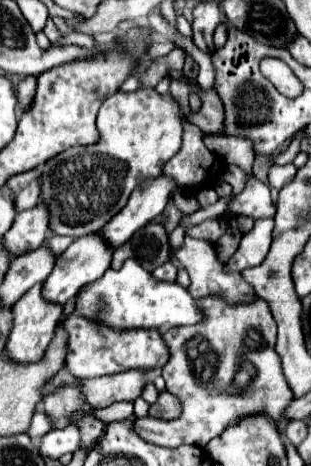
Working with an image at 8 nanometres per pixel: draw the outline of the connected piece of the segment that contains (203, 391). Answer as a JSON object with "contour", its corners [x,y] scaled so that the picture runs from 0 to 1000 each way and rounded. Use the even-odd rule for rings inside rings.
{"contour":[[[646,639],[640,648],[666,665],[666,682],[640,700],[569,700],[524,717],[550,755],[524,785],[524,811],[537,839],[588,865],[582,897],[543,906],[447,897],[434,906],[441,931],[505,957],[569,961],[582,953],[633,953],[659,961],[678,940],[794,893],[846,888],[891,901],[910,888],[910,871],[942,854],[884,755],[891,700],[865,657],[839,639],[807,652],[730,652],[711,639]],[[781,777],[820,790],[794,828],[762,824]]]}

